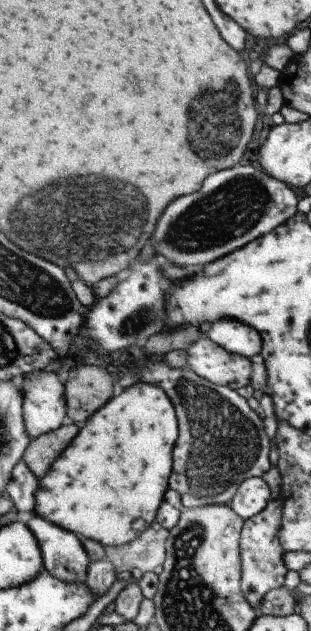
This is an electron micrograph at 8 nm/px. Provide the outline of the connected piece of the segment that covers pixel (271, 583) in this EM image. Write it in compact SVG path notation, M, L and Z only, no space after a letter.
M278 499L270 500L263 510L246 519L241 526L238 545L240 588L245 602L253 609L259 609L259 600L263 594L269 590L284 587L287 568L282 560L284 551L277 542L279 518L281 518L281 504Z

